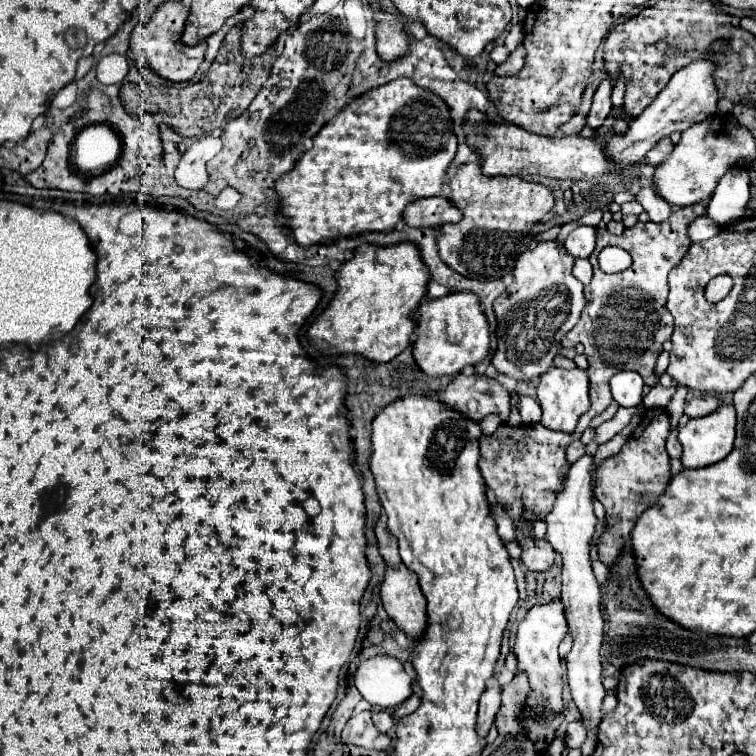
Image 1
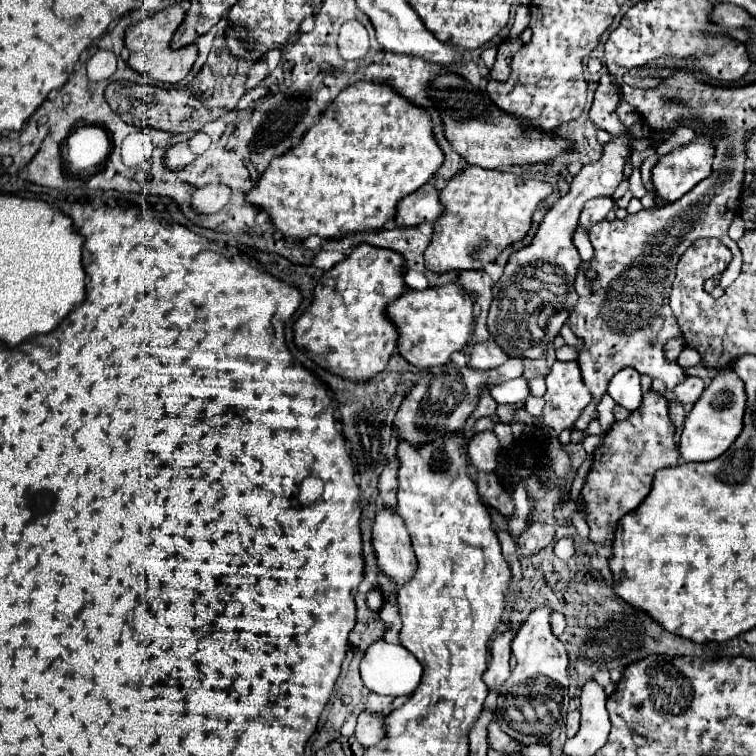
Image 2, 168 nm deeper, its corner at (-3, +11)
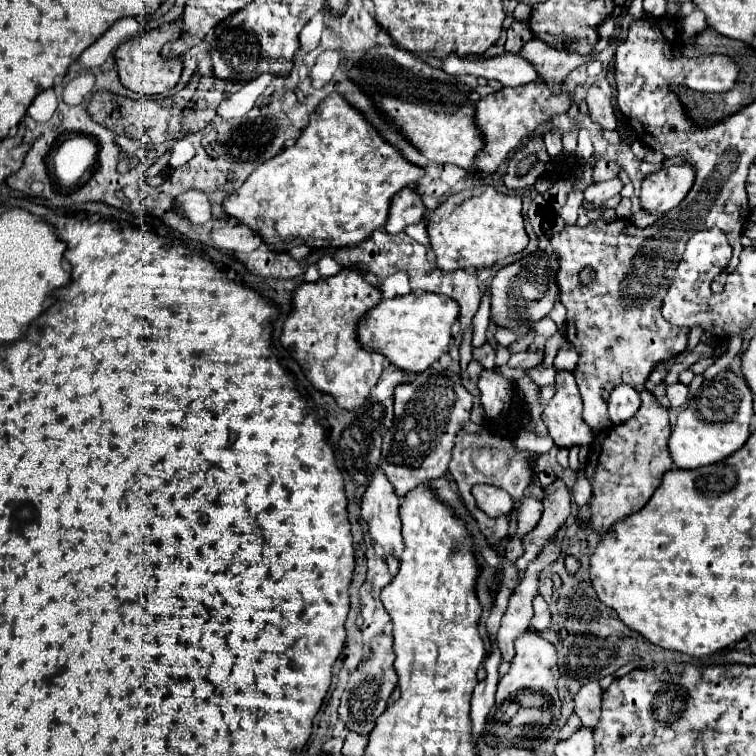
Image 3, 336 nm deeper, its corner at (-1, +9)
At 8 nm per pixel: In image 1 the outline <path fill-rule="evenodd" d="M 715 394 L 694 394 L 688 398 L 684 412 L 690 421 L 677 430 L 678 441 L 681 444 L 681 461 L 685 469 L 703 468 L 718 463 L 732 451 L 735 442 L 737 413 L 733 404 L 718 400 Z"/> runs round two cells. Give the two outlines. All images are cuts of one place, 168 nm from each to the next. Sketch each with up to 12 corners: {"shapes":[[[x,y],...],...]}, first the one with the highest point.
{"shapes":[[[694,394],[684,412],[691,419],[718,411],[724,402],[715,394]],[[737,413],[690,419],[676,433],[685,469],[726,458],[734,446]]]}

